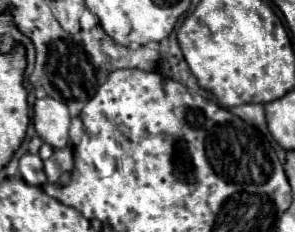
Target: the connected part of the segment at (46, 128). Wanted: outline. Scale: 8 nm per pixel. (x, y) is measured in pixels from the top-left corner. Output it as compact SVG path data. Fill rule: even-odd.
M50 96L34 102L34 128L38 136L52 148L64 148L68 144L70 112L66 104Z

